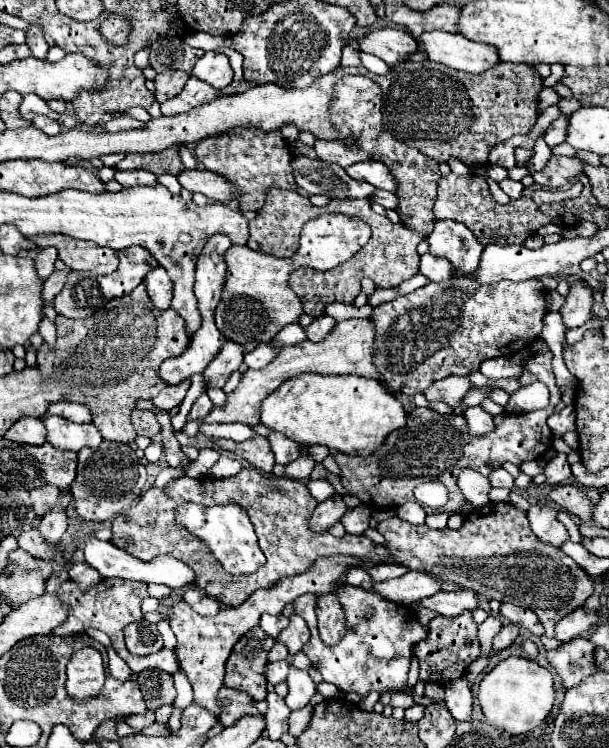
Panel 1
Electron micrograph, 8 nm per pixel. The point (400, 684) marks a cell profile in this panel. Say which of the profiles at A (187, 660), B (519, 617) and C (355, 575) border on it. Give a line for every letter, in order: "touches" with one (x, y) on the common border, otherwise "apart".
A: touches (304, 594)
B: apart
C: touches (360, 587)

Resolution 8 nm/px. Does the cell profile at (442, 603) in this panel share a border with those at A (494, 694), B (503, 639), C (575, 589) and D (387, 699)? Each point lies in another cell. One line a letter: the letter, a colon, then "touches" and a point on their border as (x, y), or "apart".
A: apart
B: apart
C: touches (473, 592)
D: apart

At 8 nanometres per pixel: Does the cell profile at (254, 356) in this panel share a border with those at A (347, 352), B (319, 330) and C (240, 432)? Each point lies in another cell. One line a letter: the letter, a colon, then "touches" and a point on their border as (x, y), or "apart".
A: touches (268, 364)
B: apart
C: apart

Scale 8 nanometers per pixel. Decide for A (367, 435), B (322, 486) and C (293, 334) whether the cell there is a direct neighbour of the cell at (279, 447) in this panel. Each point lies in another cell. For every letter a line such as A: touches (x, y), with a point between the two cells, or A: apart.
A: touches (287, 436)
B: apart
C: apart

